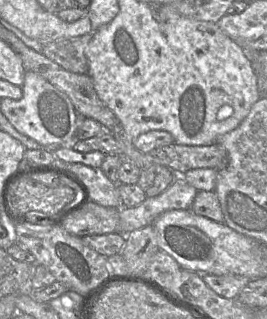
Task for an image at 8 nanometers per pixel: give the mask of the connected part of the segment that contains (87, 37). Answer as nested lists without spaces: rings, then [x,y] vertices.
[[[88,33],[79,37],[59,39],[43,44],[42,54],[67,71],[87,74],[89,65],[85,56],[85,48],[92,40],[93,34]]]

